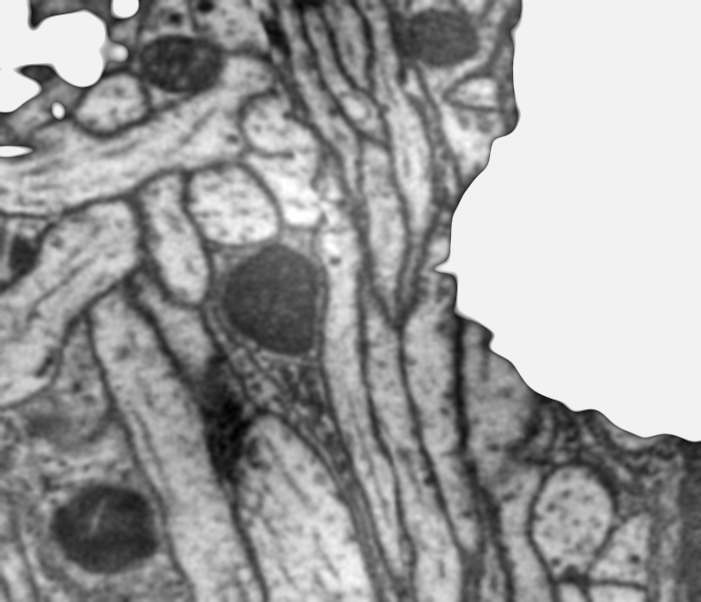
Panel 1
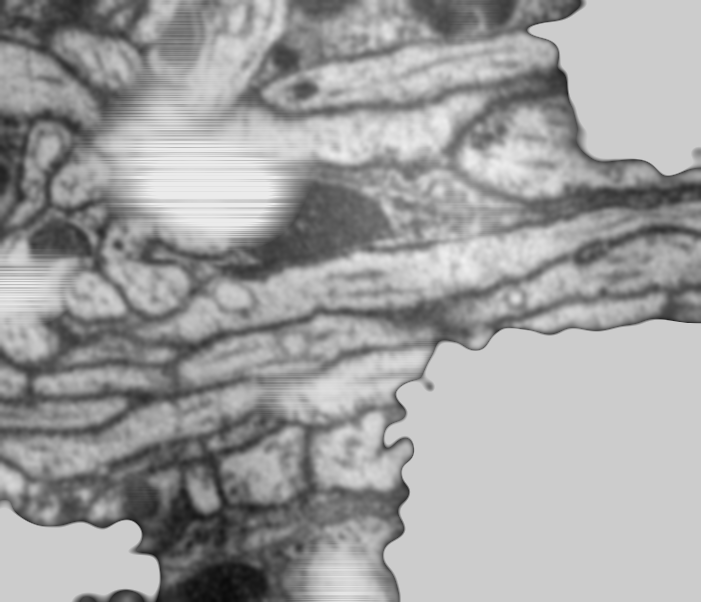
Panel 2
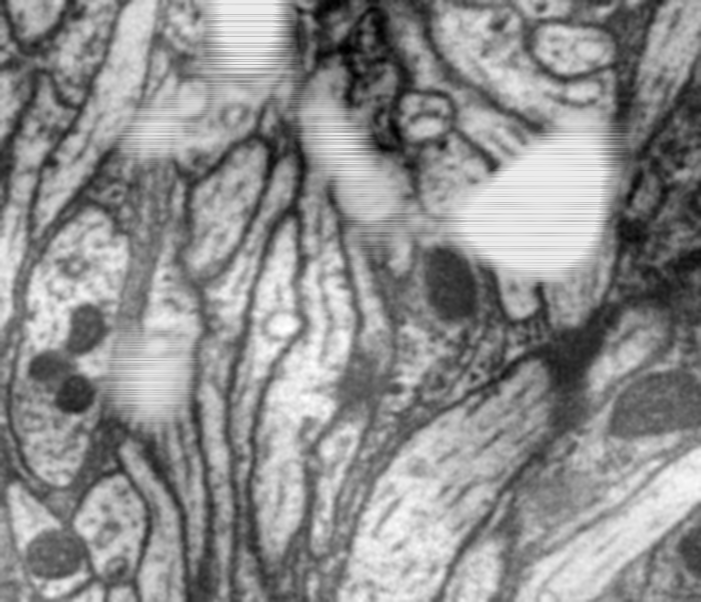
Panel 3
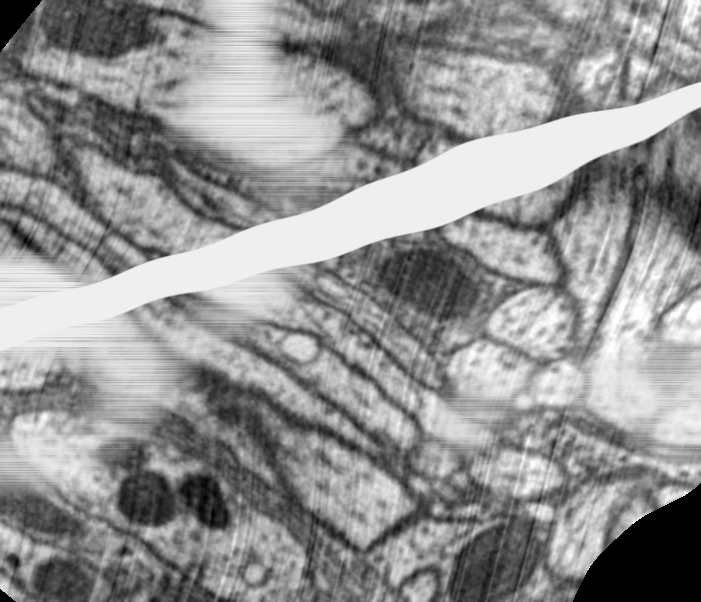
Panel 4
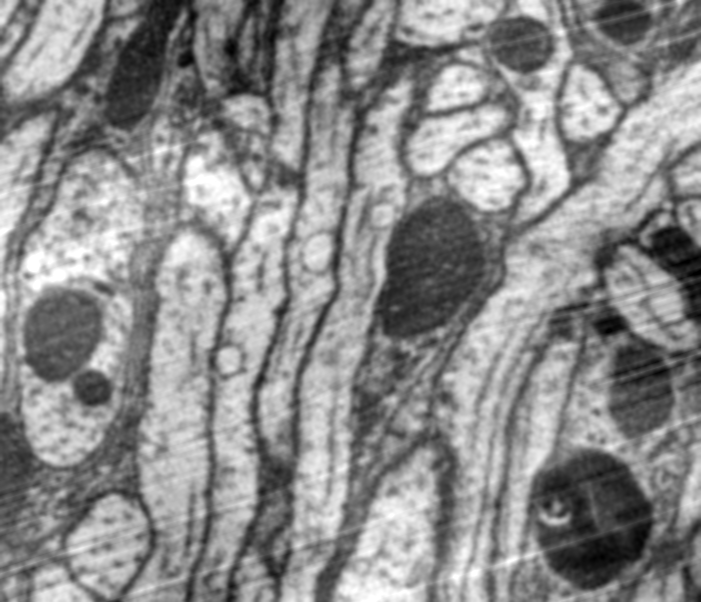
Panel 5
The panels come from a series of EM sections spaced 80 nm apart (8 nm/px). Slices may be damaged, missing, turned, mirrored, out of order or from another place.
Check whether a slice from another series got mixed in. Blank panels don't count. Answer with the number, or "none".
none

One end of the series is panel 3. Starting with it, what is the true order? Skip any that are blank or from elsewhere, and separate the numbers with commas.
3, 4, 1, 2, 5

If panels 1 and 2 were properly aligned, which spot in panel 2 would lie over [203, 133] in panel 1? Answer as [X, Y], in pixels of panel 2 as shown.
[128, 240]

